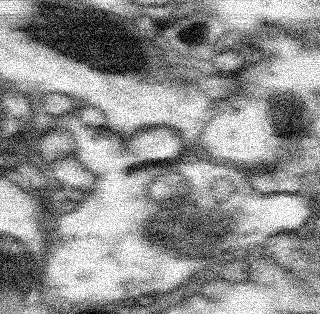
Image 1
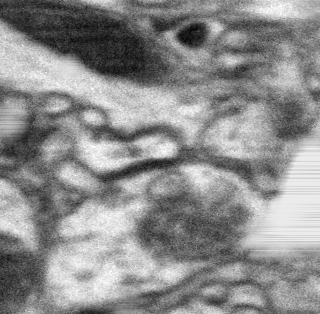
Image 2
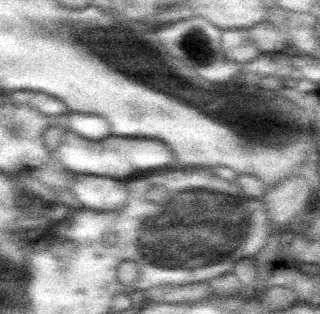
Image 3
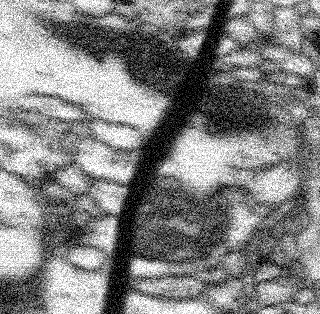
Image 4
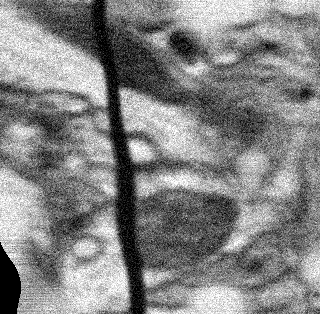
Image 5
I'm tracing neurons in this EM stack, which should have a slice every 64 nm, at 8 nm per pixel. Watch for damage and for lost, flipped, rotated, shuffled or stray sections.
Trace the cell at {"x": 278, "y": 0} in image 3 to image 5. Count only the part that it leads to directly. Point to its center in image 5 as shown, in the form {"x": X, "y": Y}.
{"x": 297, "y": 1}

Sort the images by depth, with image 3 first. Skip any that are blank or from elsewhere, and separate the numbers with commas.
3, 4, 5, 2, 1

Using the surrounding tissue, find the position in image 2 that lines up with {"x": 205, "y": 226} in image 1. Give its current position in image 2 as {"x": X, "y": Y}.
{"x": 205, "y": 226}

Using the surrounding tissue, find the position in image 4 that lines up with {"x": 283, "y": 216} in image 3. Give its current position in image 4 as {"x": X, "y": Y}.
{"x": 265, "y": 209}

